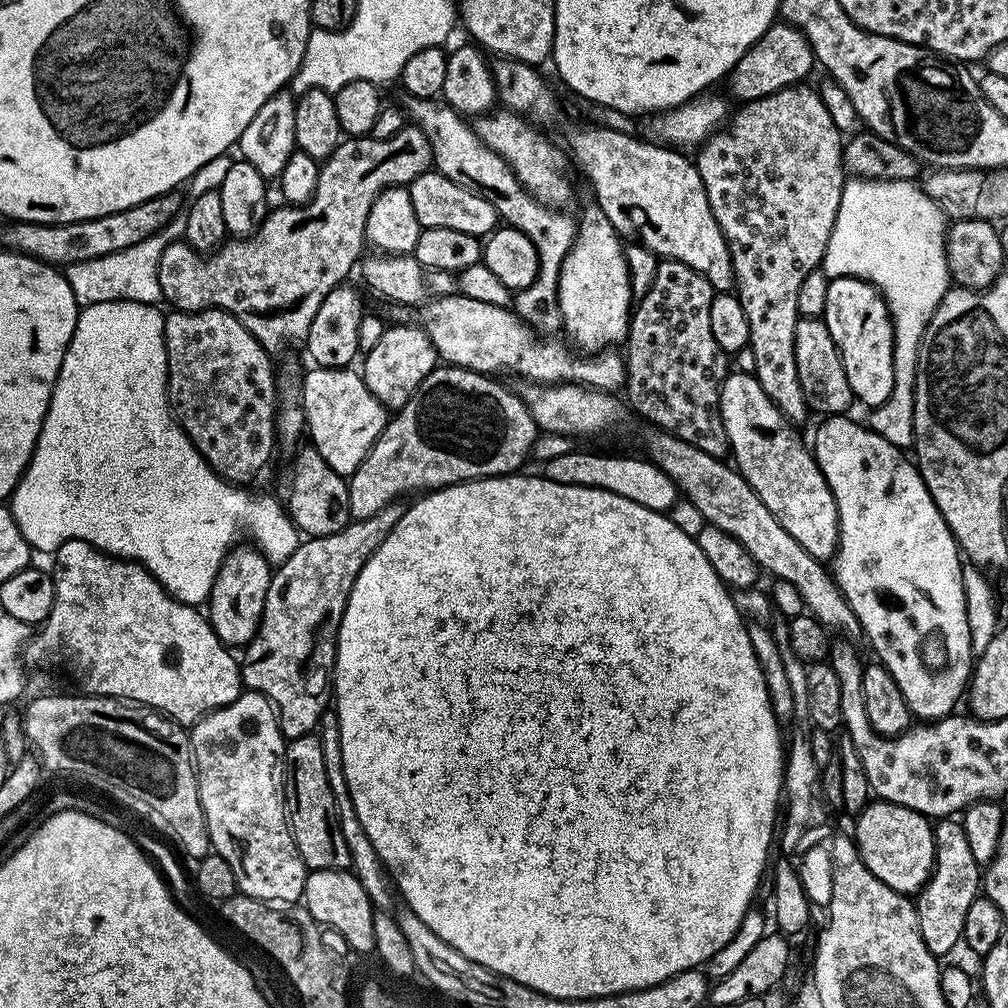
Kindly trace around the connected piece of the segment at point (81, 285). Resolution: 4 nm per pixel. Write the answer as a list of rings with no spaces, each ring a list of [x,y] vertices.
[[[169,230],[155,232],[150,238],[138,242],[121,252],[106,254],[102,258],[90,258],[86,262],[74,262],[63,269],[66,282],[70,282],[70,290],[74,290],[74,298],[80,308],[89,308],[98,302],[118,302],[129,300],[130,302],[142,302],[143,304],[159,305],[164,300],[162,285],[158,283],[158,262],[162,262],[162,250],[166,246],[177,243],[178,236]]]

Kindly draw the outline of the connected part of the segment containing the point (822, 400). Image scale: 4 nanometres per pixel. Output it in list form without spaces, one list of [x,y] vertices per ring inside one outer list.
[[[806,316],[798,321],[794,330],[794,362],[798,362],[798,382],[802,382],[802,394],[813,413],[824,412],[825,417],[847,413],[854,404],[850,382],[842,366],[842,358],[830,330],[822,318]]]

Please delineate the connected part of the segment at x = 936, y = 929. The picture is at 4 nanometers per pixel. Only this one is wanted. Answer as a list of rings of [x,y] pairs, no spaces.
[[[940,818],[932,829],[934,834],[934,862],[932,873],[924,887],[915,897],[918,914],[918,930],[922,934],[922,942],[926,942],[926,950],[937,958],[943,958],[952,952],[964,939],[966,914],[970,910],[970,902],[982,892],[982,865],[974,862],[974,854],[970,851],[966,839],[966,830],[962,830],[960,820],[956,818]]]

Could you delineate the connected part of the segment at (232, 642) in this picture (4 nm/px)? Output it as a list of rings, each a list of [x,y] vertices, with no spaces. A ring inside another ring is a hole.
[[[236,546],[225,556],[214,578],[212,595],[206,604],[206,615],[216,637],[229,649],[243,649],[256,637],[273,571],[273,565],[269,564],[263,552],[255,546]]]

